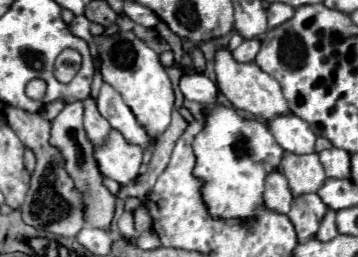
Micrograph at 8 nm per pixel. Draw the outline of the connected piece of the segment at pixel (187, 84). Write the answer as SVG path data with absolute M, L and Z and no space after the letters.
M186 72L180 78L180 90L186 100L194 100L200 104L214 104L218 94L216 84L202 72Z

